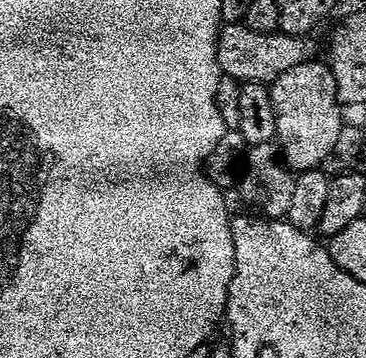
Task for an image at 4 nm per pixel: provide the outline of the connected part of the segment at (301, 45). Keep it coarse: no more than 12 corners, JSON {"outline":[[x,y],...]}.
{"outline":[[223,23],[221,75],[269,85],[318,55],[306,36]]}

